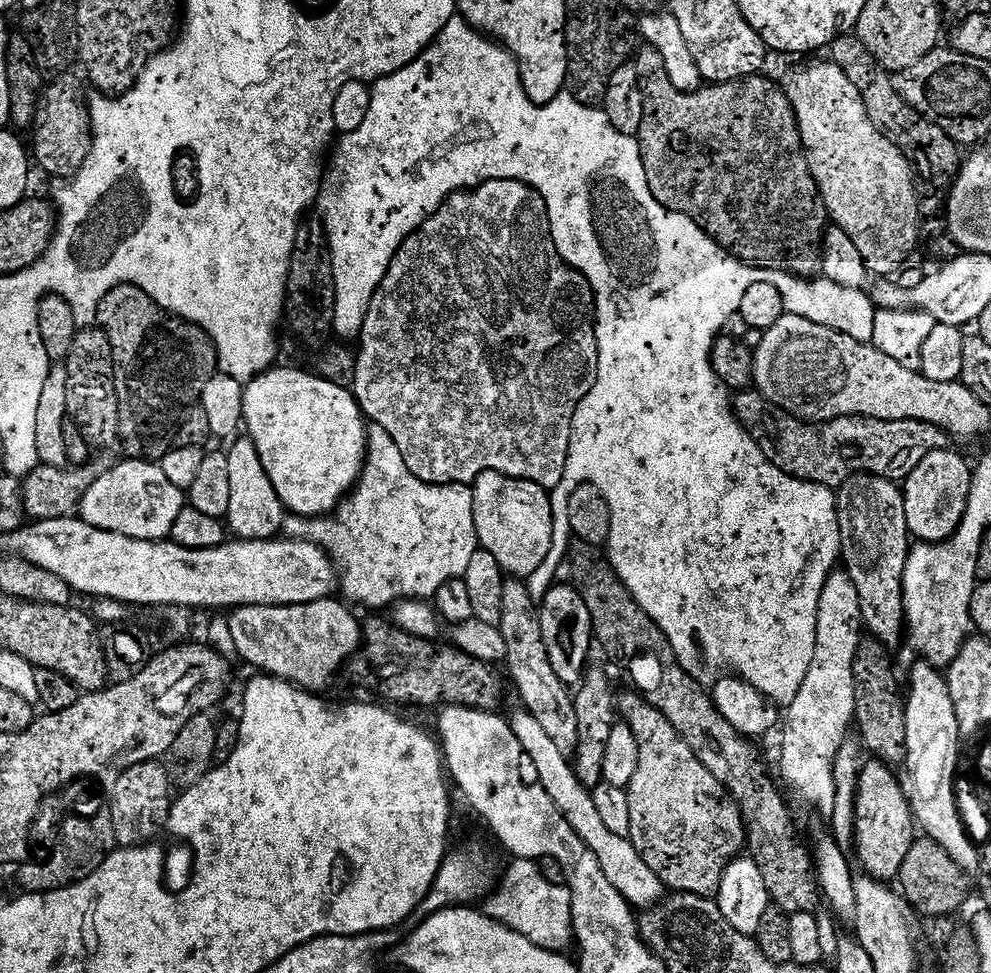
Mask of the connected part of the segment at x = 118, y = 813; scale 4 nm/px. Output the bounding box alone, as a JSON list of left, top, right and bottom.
[110,758,174,842]

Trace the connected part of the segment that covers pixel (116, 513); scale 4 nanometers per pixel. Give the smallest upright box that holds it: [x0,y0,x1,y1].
[78,458,185,540]

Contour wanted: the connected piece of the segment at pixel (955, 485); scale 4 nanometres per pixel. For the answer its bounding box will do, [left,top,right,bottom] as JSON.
[904,446,973,542]

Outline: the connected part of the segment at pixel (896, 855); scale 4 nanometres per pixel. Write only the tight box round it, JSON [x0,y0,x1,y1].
[858,761,918,882]

